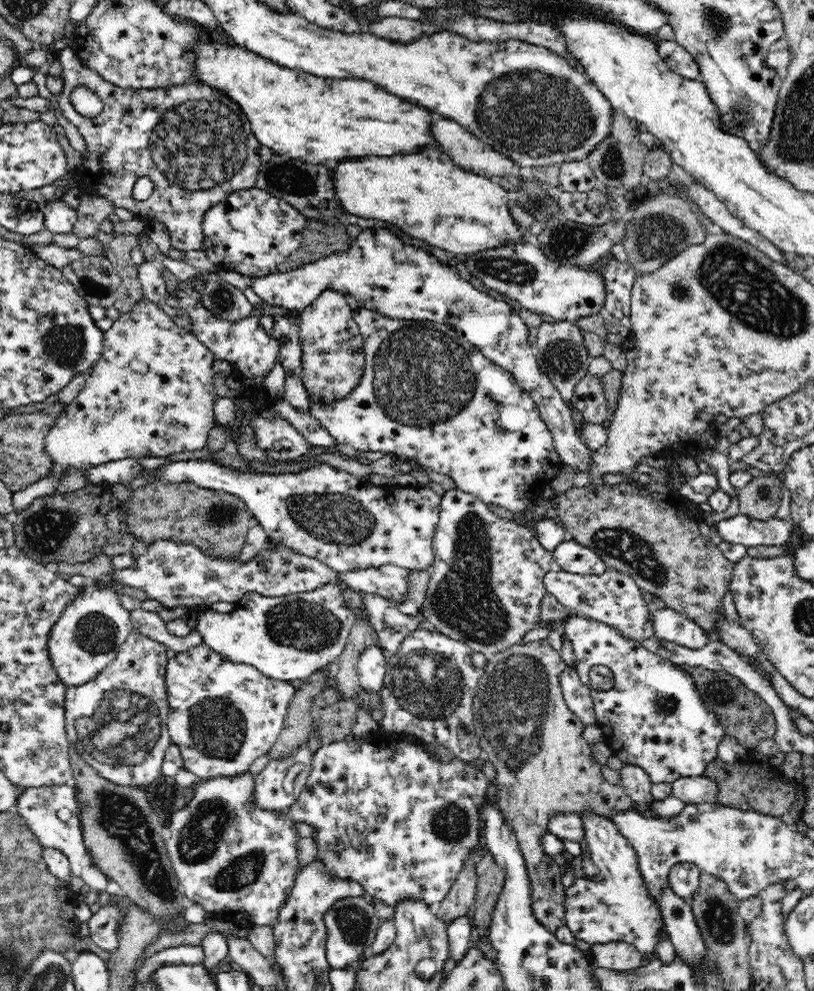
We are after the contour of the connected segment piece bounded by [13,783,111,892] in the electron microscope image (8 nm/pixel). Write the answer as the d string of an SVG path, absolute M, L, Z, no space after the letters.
M69 783L62 786L22 788L22 797L18 797L13 810L25 819L29 830L38 835L38 840L44 849L60 850L64 857L68 858L71 874L82 878L90 888L98 892L106 891L106 886L111 880L94 866L94 858L86 847L81 829L81 814L84 812L84 806L81 806L80 791L76 786Z

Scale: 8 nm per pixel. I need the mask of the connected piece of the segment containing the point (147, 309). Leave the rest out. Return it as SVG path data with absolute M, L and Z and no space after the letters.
M143 298L140 302L134 304L134 308L128 312L128 314L121 314L114 324L108 329L103 331L104 344L102 356L99 358L99 362L95 364L95 368L86 380L84 387L79 391L78 395L64 406L61 419L54 423L52 429L49 430L48 436L45 438L45 449L52 455L53 468L40 480L37 480L34 484L30 484L18 492L12 494L12 504L15 509L16 515L22 510L26 510L30 507L30 503L36 499L42 499L54 495L54 492L58 490L60 486L60 480L62 476L66 475L70 470L88 470L92 466L98 466L98 464L104 464L104 462L112 462L114 460L122 460L124 458L142 458L142 456L170 456L170 454L178 454L178 452L190 452L190 450L200 450L207 444L207 440L210 431L216 426L215 417L215 402L217 395L214 392L214 380L212 378L215 373L212 370L213 363L216 361L217 356L210 352L206 346L202 344L196 337L194 337L190 331L176 325L170 316L162 310L161 306L157 303L151 302L149 299Z

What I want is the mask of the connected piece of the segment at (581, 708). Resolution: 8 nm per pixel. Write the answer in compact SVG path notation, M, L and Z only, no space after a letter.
M566 666L562 670L560 686L562 687L564 700L569 710L573 712L573 715L585 726L597 725L591 690L588 690L588 686L582 684L576 667Z

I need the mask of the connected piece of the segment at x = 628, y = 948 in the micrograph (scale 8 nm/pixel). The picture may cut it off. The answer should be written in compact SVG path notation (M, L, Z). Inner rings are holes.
M610 941L606 944L595 944L590 948L590 955L595 966L629 971L642 966L643 954L634 945L622 941Z

